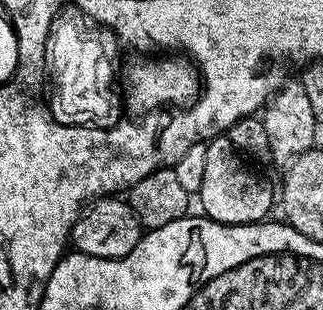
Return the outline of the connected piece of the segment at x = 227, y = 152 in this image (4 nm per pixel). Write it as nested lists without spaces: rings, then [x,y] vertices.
[[[218,136],[207,145],[207,161],[203,171],[203,184],[199,201],[203,209],[204,217],[212,222],[222,222],[225,226],[246,226],[248,222],[259,222],[269,217],[269,210],[275,205],[275,190],[268,186],[261,178],[256,178],[243,161],[242,155],[237,153],[228,136]]]

